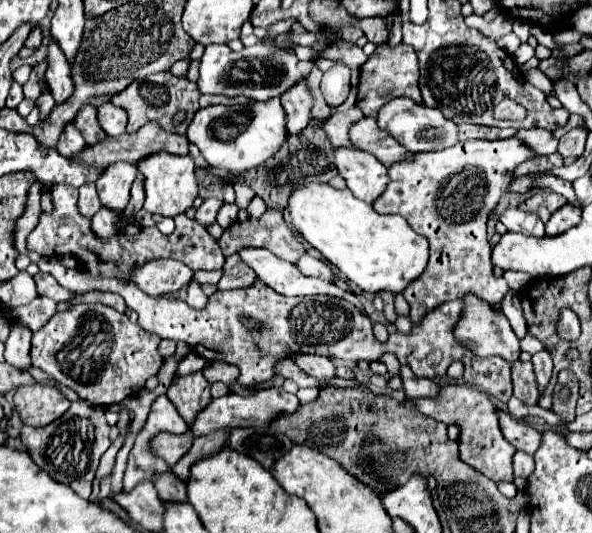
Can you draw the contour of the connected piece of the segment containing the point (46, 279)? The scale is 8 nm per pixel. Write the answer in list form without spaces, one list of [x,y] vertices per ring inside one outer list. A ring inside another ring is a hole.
[[[36,273],[34,281],[36,281],[38,295],[44,295],[44,297],[50,297],[50,299],[56,299],[56,301],[72,299],[72,295],[68,291],[64,291],[64,287],[60,287],[60,283],[56,283],[56,279],[48,273]]]

